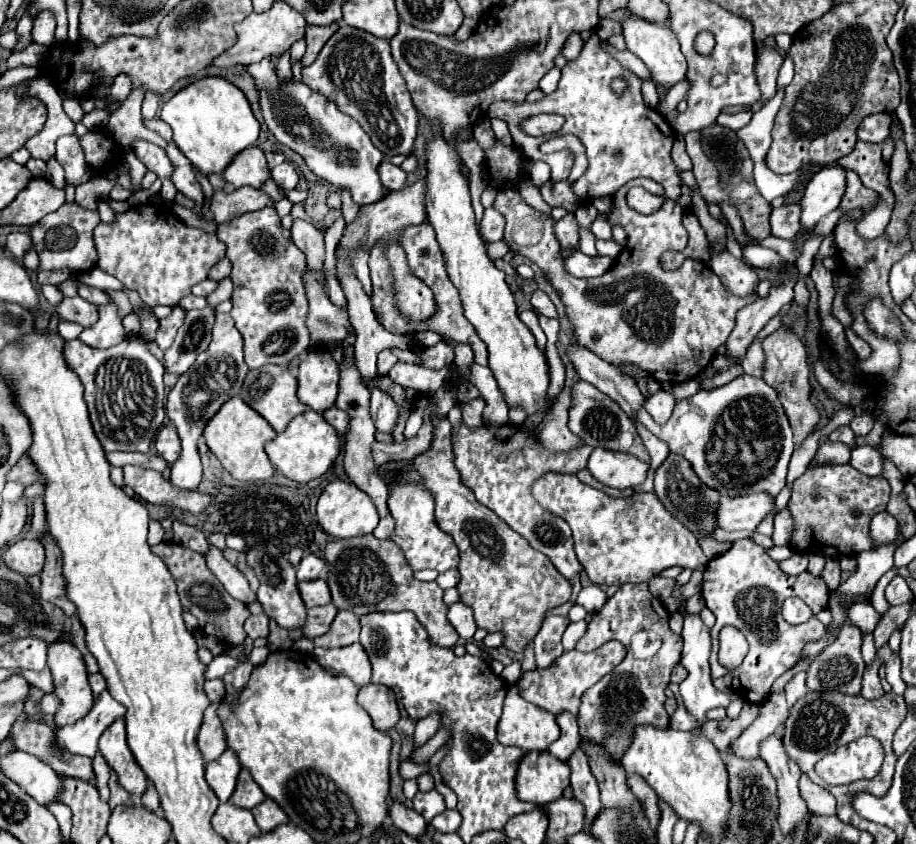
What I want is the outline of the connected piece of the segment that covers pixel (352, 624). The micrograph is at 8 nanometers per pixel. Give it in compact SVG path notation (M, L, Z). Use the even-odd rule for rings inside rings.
M337 612L331 628L327 634L319 636L313 640L315 646L321 646L321 648L337 648L337 646L349 646L353 642L359 640L359 632L361 632L361 626L359 626L359 618L353 614L353 612Z

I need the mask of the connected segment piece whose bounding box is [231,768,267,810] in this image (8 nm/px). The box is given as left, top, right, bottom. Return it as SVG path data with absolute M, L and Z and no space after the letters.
M243 768L243 770L239 772L237 788L235 788L233 796L231 796L231 802L233 802L235 806L239 806L239 808L251 810L251 808L255 808L257 804L261 804L265 798L267 798L267 796L263 794L263 790L257 786L257 782L251 778L251 774Z

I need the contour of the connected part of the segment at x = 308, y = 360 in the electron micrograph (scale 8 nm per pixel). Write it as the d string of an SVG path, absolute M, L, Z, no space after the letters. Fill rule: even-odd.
M311 348L299 364L297 396L315 412L335 404L339 390L339 364L325 348Z

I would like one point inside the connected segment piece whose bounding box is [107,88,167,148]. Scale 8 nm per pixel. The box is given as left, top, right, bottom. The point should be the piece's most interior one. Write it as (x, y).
(126, 122)

